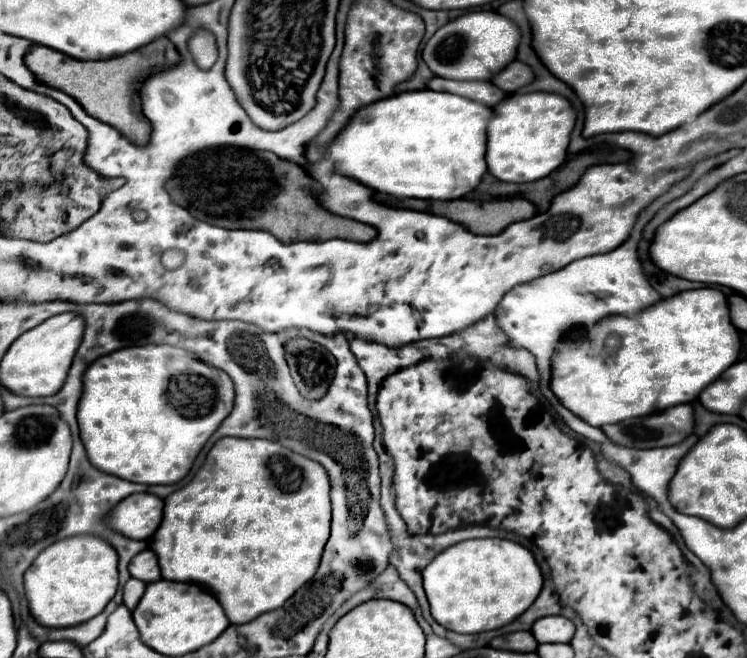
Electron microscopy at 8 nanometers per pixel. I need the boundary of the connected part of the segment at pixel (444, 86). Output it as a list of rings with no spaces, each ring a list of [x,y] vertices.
[[[435,77],[427,83],[427,89],[431,91],[445,91],[445,93],[455,93],[465,99],[483,103],[487,107],[495,107],[503,97],[509,93],[503,93],[499,87],[491,85],[491,81],[451,81],[443,77]]]

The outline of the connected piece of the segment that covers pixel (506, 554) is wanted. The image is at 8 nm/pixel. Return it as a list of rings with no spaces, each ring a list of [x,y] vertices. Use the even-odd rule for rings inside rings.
[[[469,539],[439,553],[423,571],[423,587],[433,619],[455,633],[493,631],[525,613],[543,589],[533,553],[507,539]]]

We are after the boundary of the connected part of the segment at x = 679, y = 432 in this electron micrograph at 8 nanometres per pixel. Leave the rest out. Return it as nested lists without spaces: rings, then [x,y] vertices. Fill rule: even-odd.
[[[675,405],[663,413],[629,419],[617,425],[603,425],[603,431],[607,433],[607,437],[613,439],[617,445],[627,445],[627,447],[637,447],[637,449],[677,445],[679,441],[693,435],[693,429],[695,429],[695,413],[691,405]]]

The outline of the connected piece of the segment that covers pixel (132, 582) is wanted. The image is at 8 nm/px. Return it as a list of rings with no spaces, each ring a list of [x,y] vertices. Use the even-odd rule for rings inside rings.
[[[131,577],[131,579],[125,583],[125,589],[123,589],[123,605],[133,611],[135,605],[139,603],[139,599],[143,597],[143,593],[145,593],[145,583]]]

